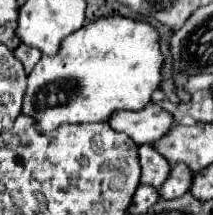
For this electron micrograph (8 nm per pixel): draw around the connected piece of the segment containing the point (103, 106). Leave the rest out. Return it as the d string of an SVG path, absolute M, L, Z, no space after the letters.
M102 16L70 34L56 56L42 56L38 60L34 70L28 74L22 114L32 116L42 132L50 132L66 122L106 122L118 110L142 110L150 104L152 94L160 90L162 64L164 56L160 50L160 32L152 24L126 16Z

